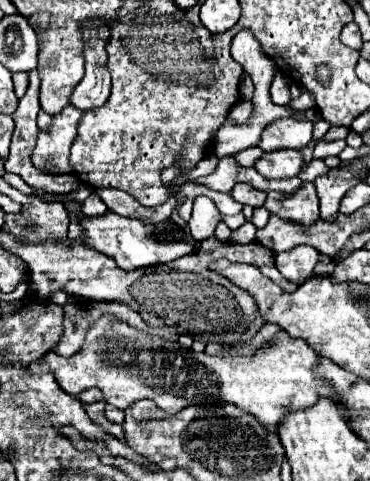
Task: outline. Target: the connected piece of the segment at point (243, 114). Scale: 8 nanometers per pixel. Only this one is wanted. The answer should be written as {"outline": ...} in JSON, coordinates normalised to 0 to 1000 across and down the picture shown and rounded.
{"outline":[[[649,208],[627,229],[622,229],[622,249],[632,254],[665,254],[681,237],[681,216],[676,208]]]}

